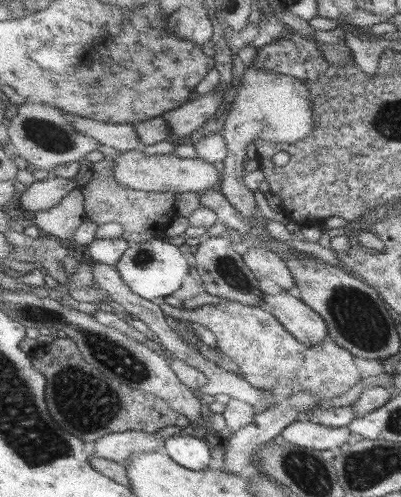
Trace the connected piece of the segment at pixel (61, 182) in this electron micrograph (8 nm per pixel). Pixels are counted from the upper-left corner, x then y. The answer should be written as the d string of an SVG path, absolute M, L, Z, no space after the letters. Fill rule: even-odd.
M49 176L34 181L20 195L20 207L35 214L55 207L77 187L73 179Z

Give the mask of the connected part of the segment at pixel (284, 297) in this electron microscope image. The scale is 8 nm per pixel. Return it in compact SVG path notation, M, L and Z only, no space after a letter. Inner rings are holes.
M285 290L276 295L265 295L264 301L273 307L274 315L297 341L307 347L317 347L329 340L326 320L307 306L298 293Z

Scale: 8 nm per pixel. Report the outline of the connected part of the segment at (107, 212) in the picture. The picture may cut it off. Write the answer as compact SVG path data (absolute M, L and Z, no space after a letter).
M102 159L93 164L92 176L82 187L86 203L86 220L96 224L117 222L123 226L123 237L132 243L140 243L153 237L162 237L167 225L178 216L175 194L159 191L143 191L123 186L116 181L114 160Z

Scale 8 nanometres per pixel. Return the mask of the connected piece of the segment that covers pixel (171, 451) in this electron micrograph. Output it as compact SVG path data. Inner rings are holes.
M178 435L165 440L163 450L181 466L201 472L211 466L211 460L213 460L211 449L216 442L217 440L211 436L199 439L190 435Z

